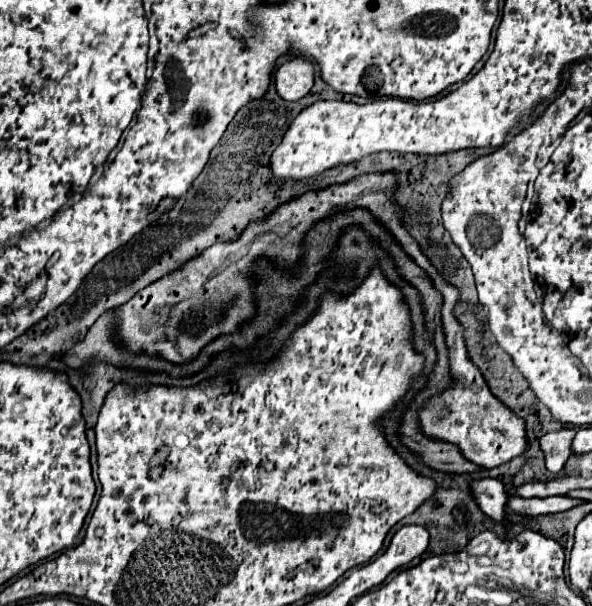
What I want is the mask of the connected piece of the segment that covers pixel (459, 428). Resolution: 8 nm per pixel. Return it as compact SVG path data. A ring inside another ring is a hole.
M465 345L457 347L455 351L461 351L465 355L451 357L451 375L455 377L455 387L443 391L439 397L433 397L423 407L419 419L421 429L425 435L435 439L445 439L449 443L457 443L461 447L461 453L477 463L479 467L491 469L499 467L503 463L509 463L513 457L519 457L527 451L527 423L523 417L519 417L515 411L511 411L507 405L503 405L489 389L487 381L483 379L479 367L471 361Z

